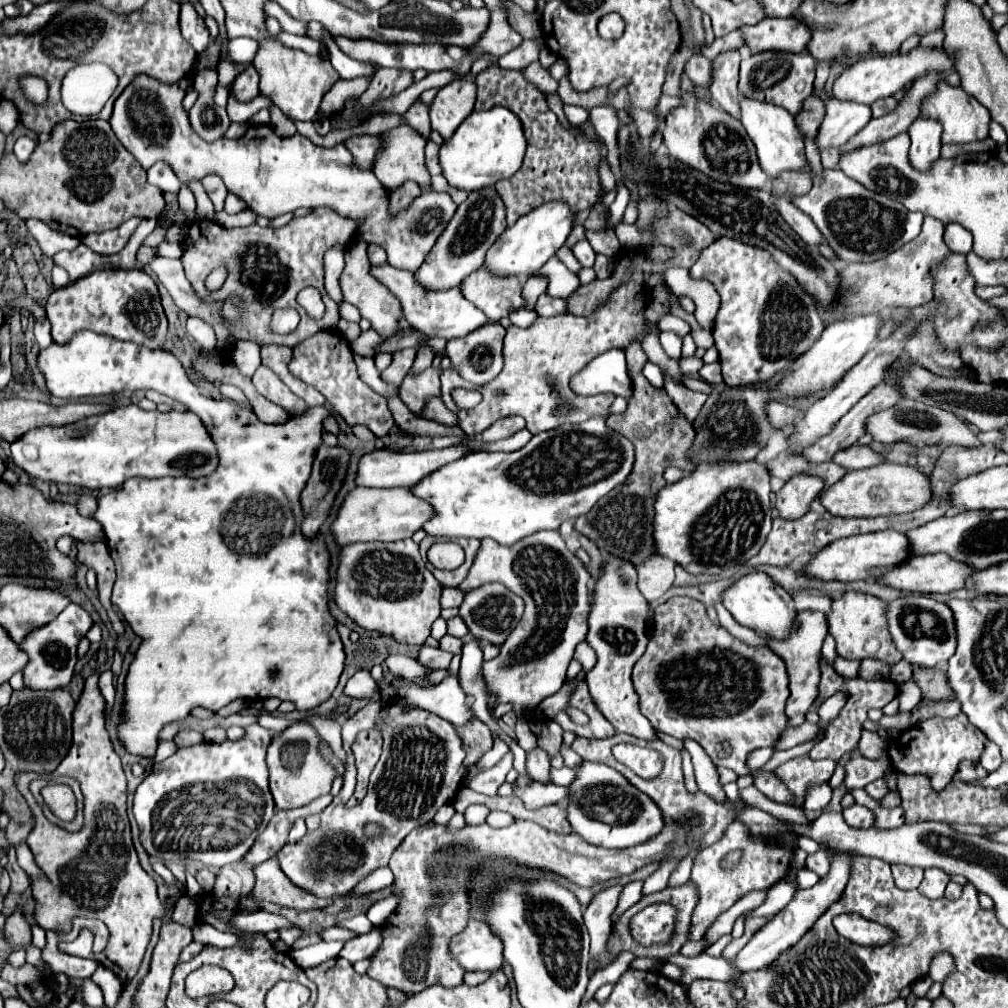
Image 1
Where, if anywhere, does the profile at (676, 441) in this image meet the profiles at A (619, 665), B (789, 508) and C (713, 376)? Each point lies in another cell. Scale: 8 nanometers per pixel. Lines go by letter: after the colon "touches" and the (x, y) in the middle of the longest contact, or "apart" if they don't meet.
A: touches (622, 559)
B: apart
C: apart

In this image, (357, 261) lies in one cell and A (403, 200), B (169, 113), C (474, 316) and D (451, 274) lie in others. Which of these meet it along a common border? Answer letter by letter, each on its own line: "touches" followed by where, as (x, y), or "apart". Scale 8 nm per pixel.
A: apart
B: touches (362, 239)
C: touches (393, 294)
D: apart

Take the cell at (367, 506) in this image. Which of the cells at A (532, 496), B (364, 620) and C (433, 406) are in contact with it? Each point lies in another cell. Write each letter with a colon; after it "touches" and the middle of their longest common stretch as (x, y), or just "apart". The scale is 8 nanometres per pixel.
A: touches (428, 503)
B: touches (376, 540)
C: apart

